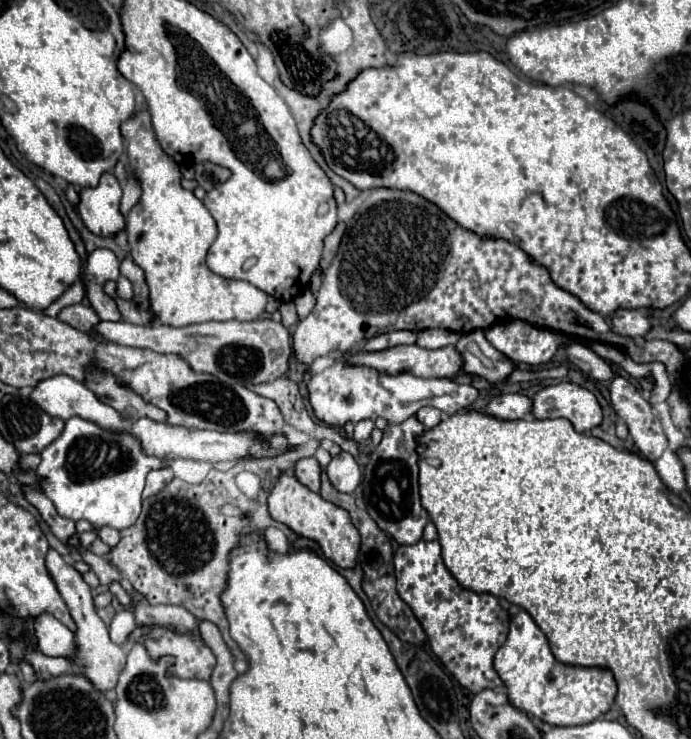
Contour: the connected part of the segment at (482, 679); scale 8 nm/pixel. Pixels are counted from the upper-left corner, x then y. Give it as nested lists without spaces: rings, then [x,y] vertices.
[[[418,541],[414,545],[400,545],[394,555],[398,595],[410,605],[420,625],[424,627],[430,647],[436,657],[448,667],[458,683],[472,693],[482,689],[496,689],[502,679],[494,671],[494,653],[508,635],[508,611],[490,593],[474,593],[460,587],[442,561],[438,541]]]

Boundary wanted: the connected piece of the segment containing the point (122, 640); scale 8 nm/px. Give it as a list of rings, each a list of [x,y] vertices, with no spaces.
[[[122,609],[114,615],[112,619],[112,625],[110,625],[110,639],[116,643],[116,645],[126,645],[128,643],[128,635],[134,631],[136,627],[136,621],[134,621],[134,615],[132,611],[128,609]]]

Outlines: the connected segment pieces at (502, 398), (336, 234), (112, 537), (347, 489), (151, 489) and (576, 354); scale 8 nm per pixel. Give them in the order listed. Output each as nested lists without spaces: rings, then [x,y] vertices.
[[[520,393],[516,395],[498,395],[494,397],[488,407],[486,413],[502,419],[502,421],[514,421],[514,419],[524,419],[530,415],[532,409],[532,401]]]
[[[338,223],[338,227],[326,237],[324,241],[324,253],[322,253],[322,259],[320,259],[320,271],[324,273],[328,269],[328,265],[332,263],[336,251],[338,251],[338,245],[340,245],[340,239],[344,235],[344,223]]]
[[[102,527],[102,529],[98,531],[98,537],[100,537],[108,547],[118,545],[118,541],[120,541],[120,533],[118,533],[116,529],[112,529],[112,527]]]
[[[346,451],[332,457],[330,465],[326,467],[326,473],[334,489],[338,489],[340,493],[354,493],[354,489],[360,485],[360,479],[362,479],[356,459]]]
[[[164,467],[160,471],[150,471],[148,479],[146,479],[144,497],[152,497],[154,493],[160,493],[172,479],[174,479],[174,473],[172,473],[170,467]]]
[[[570,343],[564,347],[568,353],[568,359],[588,377],[596,379],[596,381],[610,381],[614,377],[610,365],[592,349],[580,345],[580,343]]]

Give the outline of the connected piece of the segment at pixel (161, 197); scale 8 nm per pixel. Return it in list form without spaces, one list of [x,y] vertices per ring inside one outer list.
[[[136,111],[136,115],[130,117],[128,121],[124,121],[120,129],[122,129],[124,141],[128,147],[130,165],[142,185],[142,197],[126,217],[128,243],[132,247],[130,255],[132,255],[132,261],[146,275],[146,283],[150,287],[150,309],[156,315],[156,319],[162,325],[170,325],[170,327],[184,327],[184,325],[204,323],[204,321],[228,321],[228,319],[254,321],[254,319],[258,319],[266,309],[268,295],[264,291],[256,289],[254,285],[250,285],[248,281],[224,279],[208,269],[206,253],[208,253],[208,247],[212,245],[212,241],[216,239],[214,217],[204,207],[204,203],[194,197],[192,191],[184,191],[180,187],[178,165],[158,145],[154,131],[152,131],[148,111]]]

